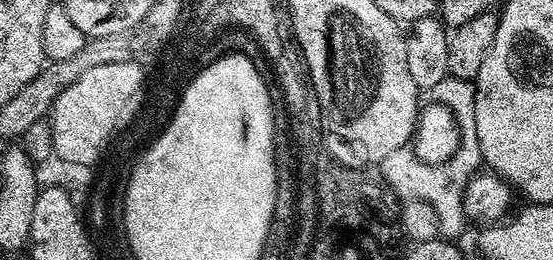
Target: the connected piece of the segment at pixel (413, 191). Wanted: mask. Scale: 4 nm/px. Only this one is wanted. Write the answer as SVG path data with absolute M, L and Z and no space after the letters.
M444 76L435 86L427 90L437 104L449 108L448 115L457 124L460 132L455 154L451 158L443 161L442 164L428 164L418 158L412 147L406 146L399 150L394 150L387 154L387 158L379 161L379 172L383 177L384 183L388 184L398 197L410 200L422 200L430 204L439 218L439 232L445 238L457 238L467 225L467 217L463 210L463 198L467 186L472 182L474 176L482 171L483 161L479 150L479 136L475 134L475 90L476 83L472 80L455 78L454 76Z

